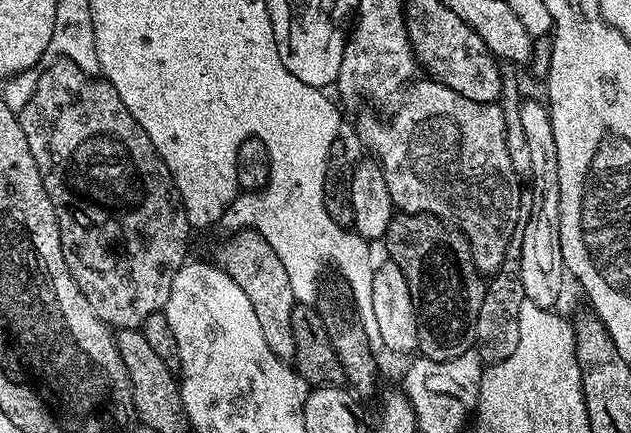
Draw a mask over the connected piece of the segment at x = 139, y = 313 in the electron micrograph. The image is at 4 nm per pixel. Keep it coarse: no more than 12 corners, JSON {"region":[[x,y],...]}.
{"region":[[59,57],[18,112],[66,259],[112,329],[193,235],[153,141]]}

